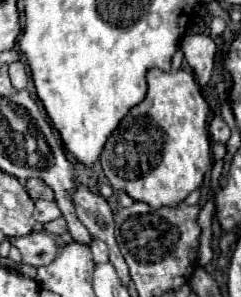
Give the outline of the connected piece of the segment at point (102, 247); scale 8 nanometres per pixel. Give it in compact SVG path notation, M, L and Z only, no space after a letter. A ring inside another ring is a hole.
M93 240L93 242L91 242L91 252L93 252L93 260L95 260L95 262L107 262L107 260L109 260L107 244L101 242L101 240Z

